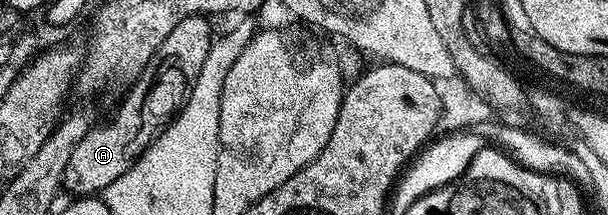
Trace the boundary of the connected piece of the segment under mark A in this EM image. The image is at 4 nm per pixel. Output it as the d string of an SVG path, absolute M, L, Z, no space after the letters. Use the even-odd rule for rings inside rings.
M193 16L180 21L162 40L158 52L150 60L140 77L127 87L124 99L109 122L93 125L82 140L70 152L62 183L72 196L96 196L105 190L122 172L126 172L142 156L142 152L186 108L198 76L202 76L202 64L206 64L214 41L212 26L207 17Z

